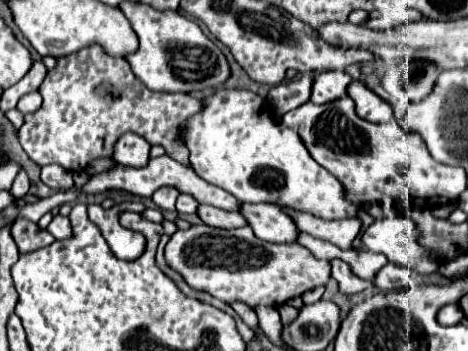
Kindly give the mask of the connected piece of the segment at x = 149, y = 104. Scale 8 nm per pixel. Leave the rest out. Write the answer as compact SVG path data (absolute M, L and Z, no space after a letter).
M99 44L81 48L75 54L57 58L57 66L47 72L45 80L39 86L39 94L43 96L43 104L39 110L25 114L25 122L19 130L19 142L29 158L39 164L59 164L69 172L83 172L95 158L113 158L113 146L121 134L133 132L143 136L149 144L159 144L165 148L165 154L177 160L183 166L189 166L189 150L179 140L179 126L185 120L201 110L199 98L183 92L153 92L139 82L125 58L115 58L105 54Z

